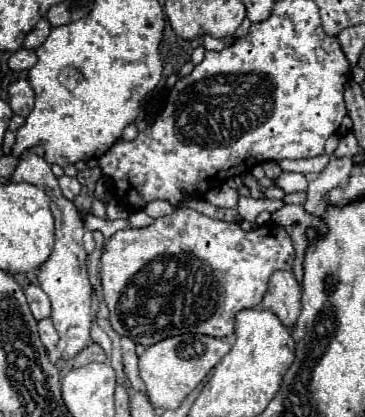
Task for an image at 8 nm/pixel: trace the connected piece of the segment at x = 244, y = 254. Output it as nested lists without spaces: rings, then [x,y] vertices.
[[[176,208],[170,216],[156,218],[146,228],[124,228],[106,240],[100,258],[102,296],[110,310],[112,328],[136,344],[150,346],[168,336],[196,332],[226,338],[234,332],[234,316],[262,302],[270,276],[276,270],[292,270],[294,246],[290,234],[268,222],[254,230],[242,230],[236,222],[208,218],[190,208]]]

